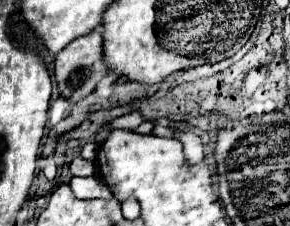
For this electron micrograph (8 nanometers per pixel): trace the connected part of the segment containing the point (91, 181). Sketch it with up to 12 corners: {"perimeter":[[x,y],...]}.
{"perimeter":[[73,178],[77,198],[113,198],[99,178]]}

